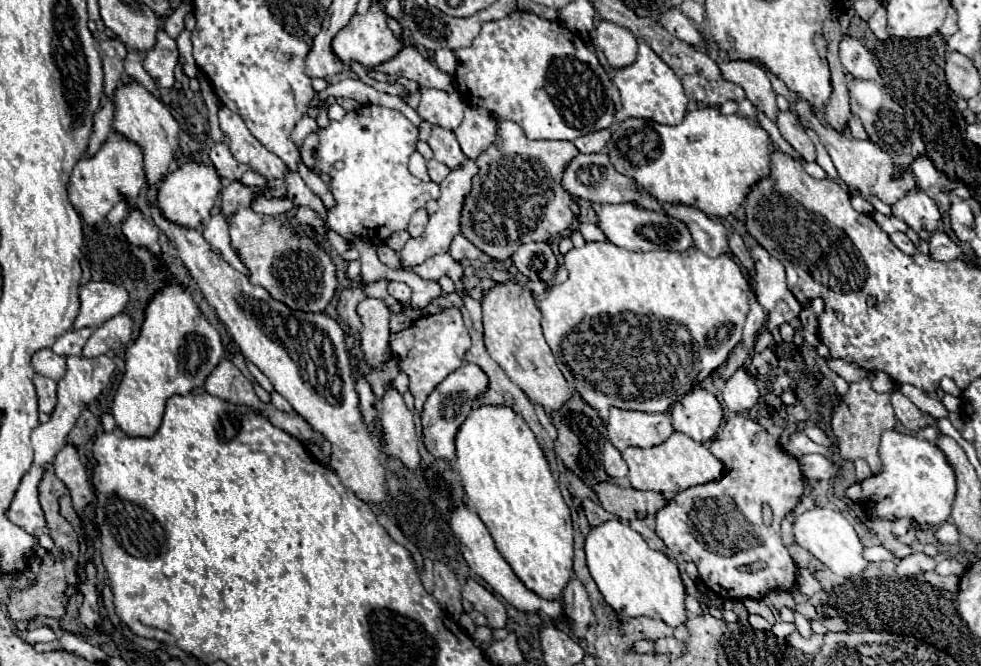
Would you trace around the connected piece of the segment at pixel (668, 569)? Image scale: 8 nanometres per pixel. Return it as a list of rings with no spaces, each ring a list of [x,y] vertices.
[[[609,520],[593,528],[585,542],[587,566],[607,604],[619,616],[647,616],[677,628],[687,622],[685,584],[679,568],[663,552],[651,550],[647,542],[621,520]]]

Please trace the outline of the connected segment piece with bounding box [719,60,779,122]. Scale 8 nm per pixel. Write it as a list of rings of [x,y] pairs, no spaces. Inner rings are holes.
[[[735,60],[735,62],[721,62],[719,64],[721,72],[723,72],[723,78],[739,84],[747,98],[771,120],[771,122],[777,122],[777,114],[779,114],[779,108],[777,108],[777,94],[771,86],[771,80],[767,78],[767,74],[757,66],[757,64],[751,64],[751,62],[741,62],[741,60]]]

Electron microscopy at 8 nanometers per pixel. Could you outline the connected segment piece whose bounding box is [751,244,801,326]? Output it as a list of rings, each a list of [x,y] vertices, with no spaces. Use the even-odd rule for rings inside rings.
[[[763,246],[751,248],[755,260],[755,292],[759,304],[769,312],[769,324],[781,326],[799,316],[799,302],[785,284],[785,268]]]

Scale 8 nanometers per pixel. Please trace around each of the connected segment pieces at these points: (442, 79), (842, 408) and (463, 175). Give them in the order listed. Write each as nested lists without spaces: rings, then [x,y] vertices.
[[[401,48],[397,56],[393,56],[391,60],[375,66],[373,70],[411,78],[411,80],[419,82],[423,88],[439,88],[439,90],[445,90],[445,92],[455,92],[453,78],[449,74],[443,74],[435,64],[427,62],[413,48]]]
[[[869,378],[849,384],[849,392],[841,396],[841,402],[833,410],[833,418],[831,418],[831,430],[833,430],[833,436],[837,438],[841,456],[847,460],[857,460],[857,458],[867,460],[873,474],[883,470],[881,458],[879,458],[881,434],[885,430],[893,430],[895,424],[897,424],[897,418],[891,406],[891,392],[885,392],[885,394],[875,392],[871,388]]]
[[[467,160],[463,166],[455,168],[449,172],[449,176],[439,184],[441,186],[441,196],[437,198],[439,210],[429,218],[429,224],[425,228],[425,232],[419,238],[411,238],[405,248],[399,252],[403,266],[417,266],[421,262],[425,262],[427,258],[435,256],[435,254],[443,254],[449,250],[453,236],[459,234],[461,230],[461,210],[463,210],[463,200],[467,196],[467,192],[471,192],[471,180],[475,176],[475,172],[479,172],[475,160]]]

